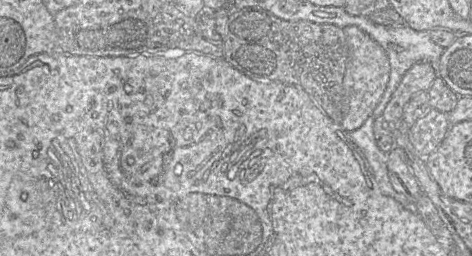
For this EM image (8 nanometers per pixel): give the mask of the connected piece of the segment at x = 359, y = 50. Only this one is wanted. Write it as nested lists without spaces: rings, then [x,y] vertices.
[[[356,26],[343,28],[348,56],[343,78],[346,113],[340,122],[344,130],[351,132],[360,128],[370,117],[383,96],[390,76],[390,63],[384,49],[367,33]]]

